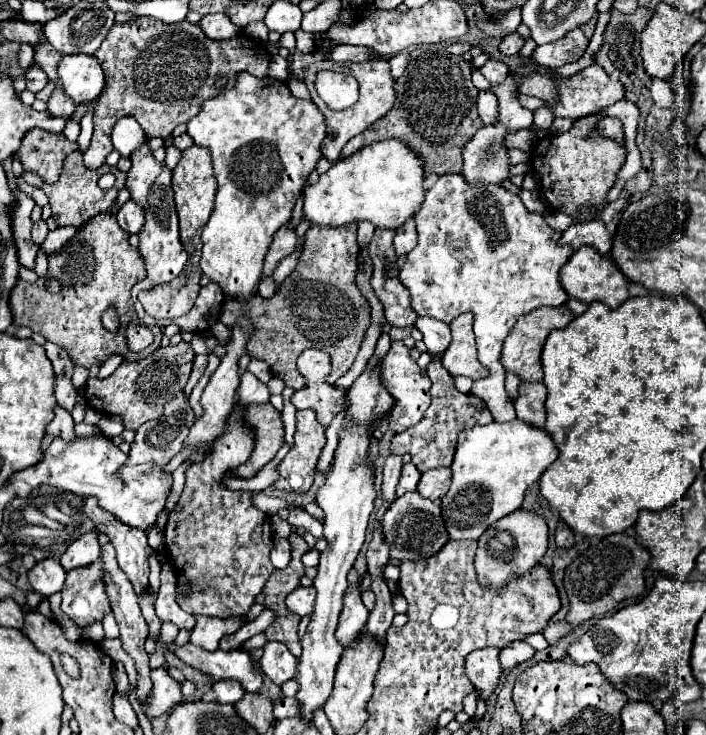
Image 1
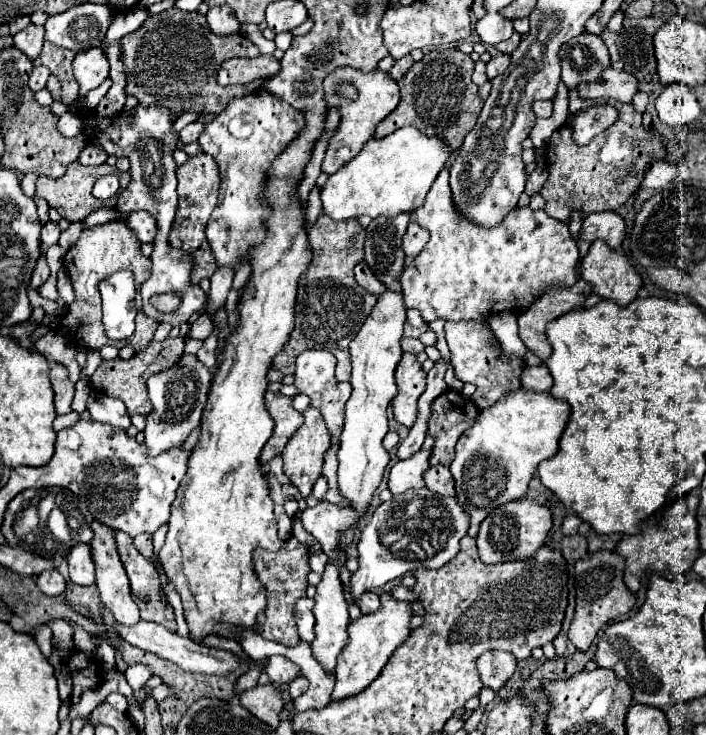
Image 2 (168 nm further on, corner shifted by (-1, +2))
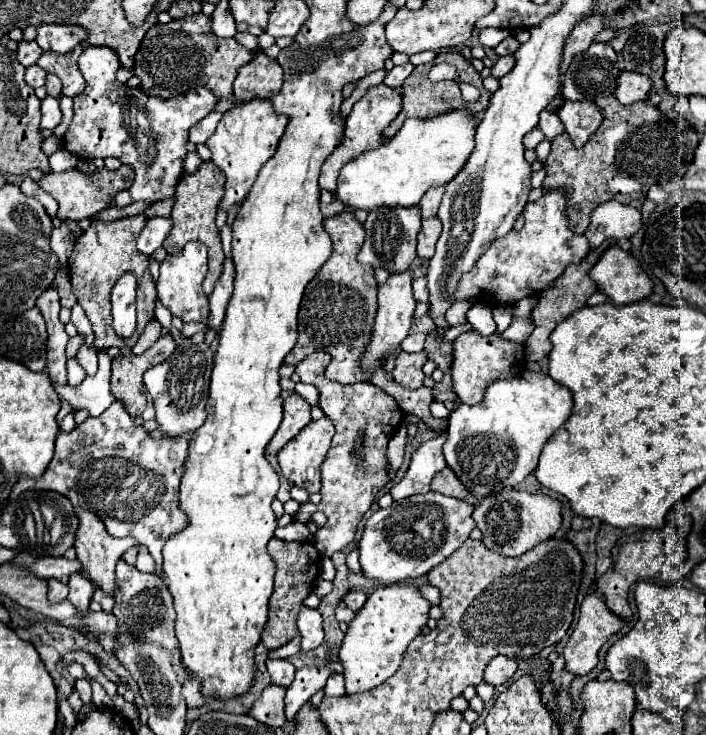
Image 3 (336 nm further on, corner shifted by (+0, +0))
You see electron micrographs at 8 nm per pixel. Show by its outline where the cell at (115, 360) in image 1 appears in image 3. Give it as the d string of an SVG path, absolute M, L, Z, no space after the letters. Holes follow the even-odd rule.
M156 321L156 323L150 323L150 327L144 329L142 337L140 337L138 343L132 347L132 355L142 355L142 353L160 337L160 329L162 329L162 325L160 325L158 321Z

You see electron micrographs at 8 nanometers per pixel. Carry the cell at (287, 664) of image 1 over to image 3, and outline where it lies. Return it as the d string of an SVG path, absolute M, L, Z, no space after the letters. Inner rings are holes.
M276 659L276 661L266 661L266 665L268 665L268 673L270 673L274 685L288 687L288 685L294 681L294 671L296 671L296 667L294 667L290 661L286 661L286 659Z

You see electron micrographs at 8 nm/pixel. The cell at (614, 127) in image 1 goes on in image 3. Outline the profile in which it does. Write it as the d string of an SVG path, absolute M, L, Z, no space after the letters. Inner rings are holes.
M564 101L556 113L564 123L574 147L582 147L604 121L604 115L594 101Z

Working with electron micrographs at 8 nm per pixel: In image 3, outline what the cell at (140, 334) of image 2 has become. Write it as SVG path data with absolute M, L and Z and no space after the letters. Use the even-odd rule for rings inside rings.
M134 215L134 217L124 217L118 221L110 223L92 223L76 241L74 251L68 259L68 273L70 273L70 283L72 283L72 293L76 295L78 303L86 311L86 317L92 323L94 331L94 347L103 349L112 347L113 329L111 316L110 292L124 271L132 271L138 277L138 327L136 335L132 339L124 339L120 347L132 347L146 325L154 321L154 305L156 305L156 291L154 291L154 279L148 269L148 257L136 249L138 235L146 223L144 215Z

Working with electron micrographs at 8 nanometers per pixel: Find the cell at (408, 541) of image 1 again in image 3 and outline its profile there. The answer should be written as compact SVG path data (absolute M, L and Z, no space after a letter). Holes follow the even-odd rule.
M428 491L426 495L412 495L410 499L394 501L390 507L374 511L366 521L364 535L358 543L364 577L380 585L392 585L426 575L458 551L468 539L470 531L476 527L472 511L474 507L468 501L434 491Z

